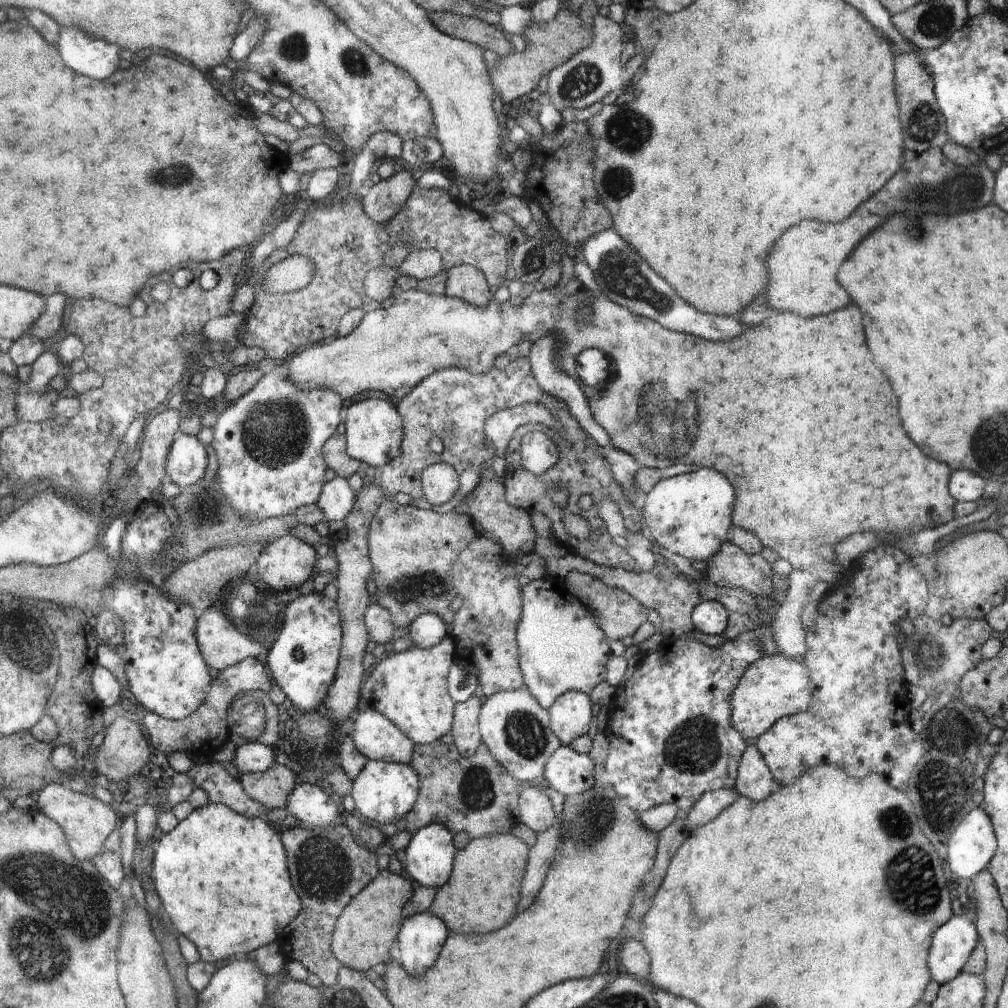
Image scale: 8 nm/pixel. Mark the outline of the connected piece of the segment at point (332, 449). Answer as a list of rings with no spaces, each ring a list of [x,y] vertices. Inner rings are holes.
[[[336,432],[323,446],[323,457],[327,468],[332,468],[338,477],[347,479],[354,475],[362,462],[348,456],[347,439],[343,434]]]

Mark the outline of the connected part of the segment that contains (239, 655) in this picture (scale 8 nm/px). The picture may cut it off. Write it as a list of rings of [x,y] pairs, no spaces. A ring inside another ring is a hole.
[[[214,604],[199,618],[199,641],[207,663],[219,671],[240,664],[248,657],[266,665],[269,648],[254,642],[254,638],[242,634],[235,622],[218,610]]]

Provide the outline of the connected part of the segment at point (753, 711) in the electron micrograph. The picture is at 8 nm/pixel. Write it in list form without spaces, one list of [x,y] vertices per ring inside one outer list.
[[[765,653],[760,664],[751,664],[747,669],[748,676],[741,676],[740,688],[735,688],[731,696],[731,723],[750,742],[770,731],[783,716],[795,715],[811,706],[808,668],[801,661]]]

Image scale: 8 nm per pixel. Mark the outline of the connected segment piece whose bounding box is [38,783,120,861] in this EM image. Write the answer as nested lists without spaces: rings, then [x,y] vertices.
[[[50,783],[38,796],[38,808],[63,825],[72,850],[80,860],[94,861],[107,850],[106,840],[120,820],[116,814],[118,811],[112,805],[99,800],[96,795],[76,792],[62,783]]]

